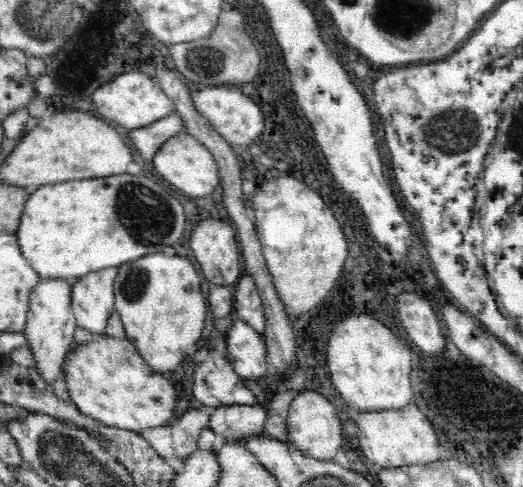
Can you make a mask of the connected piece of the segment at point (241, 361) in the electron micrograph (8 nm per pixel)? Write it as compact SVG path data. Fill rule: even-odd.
M236 320L228 330L226 342L226 357L243 380L253 381L266 374L268 349L263 334L242 320Z

